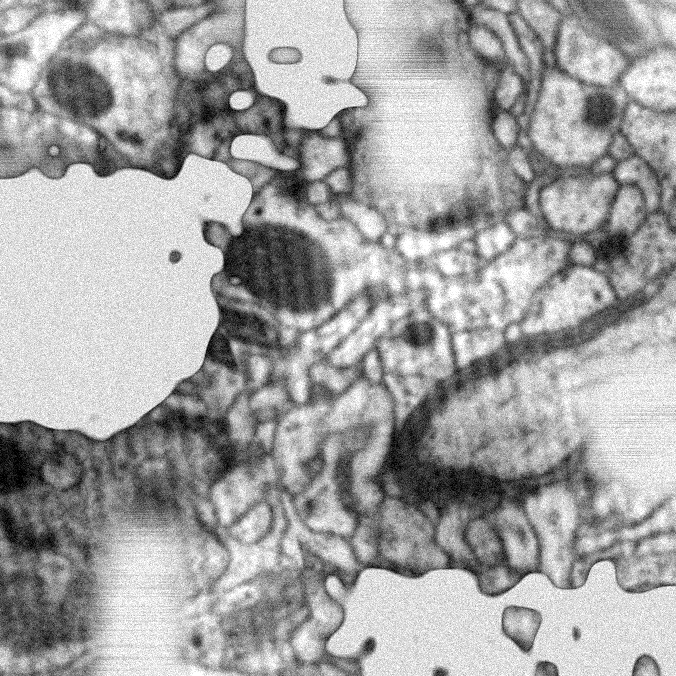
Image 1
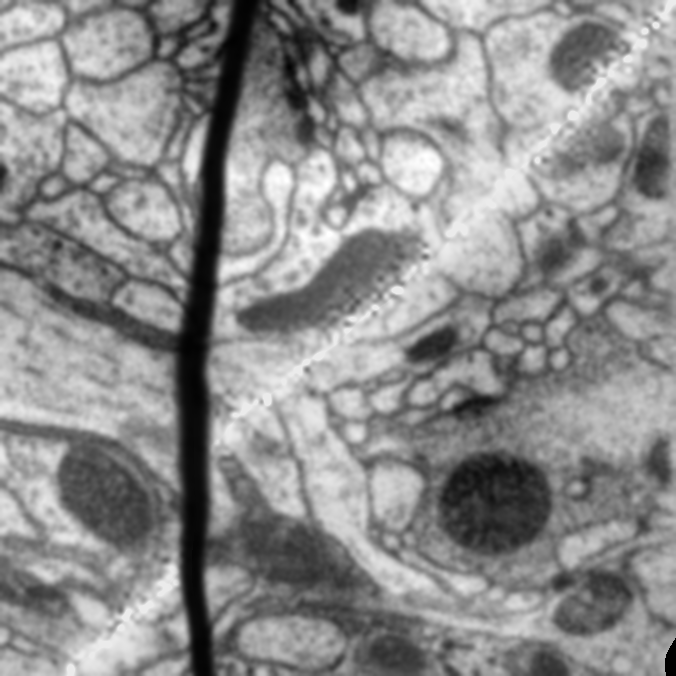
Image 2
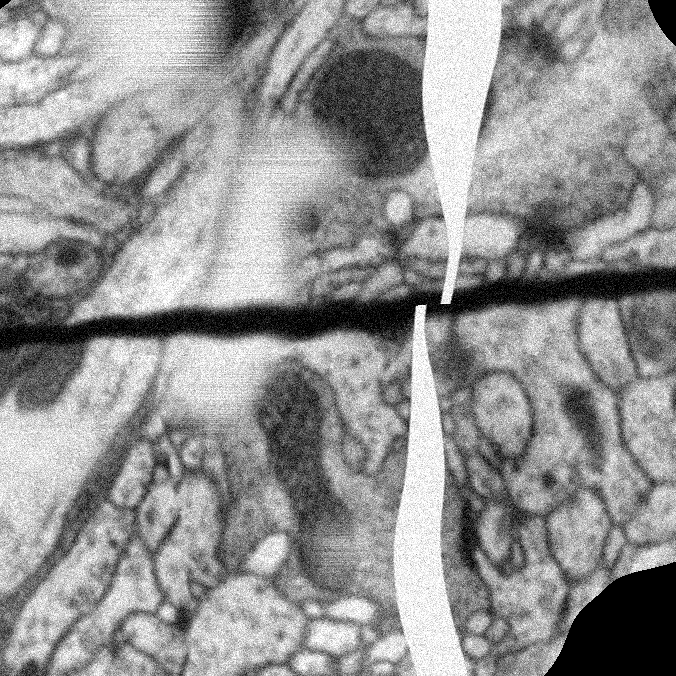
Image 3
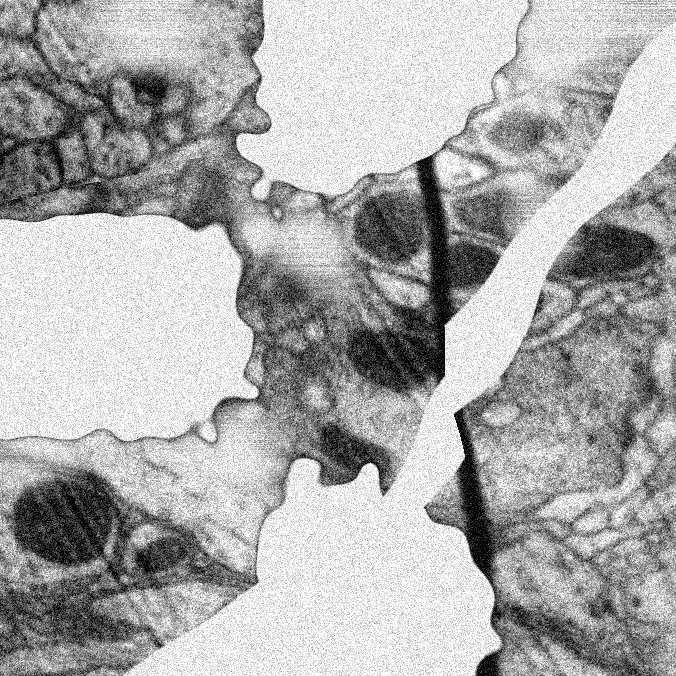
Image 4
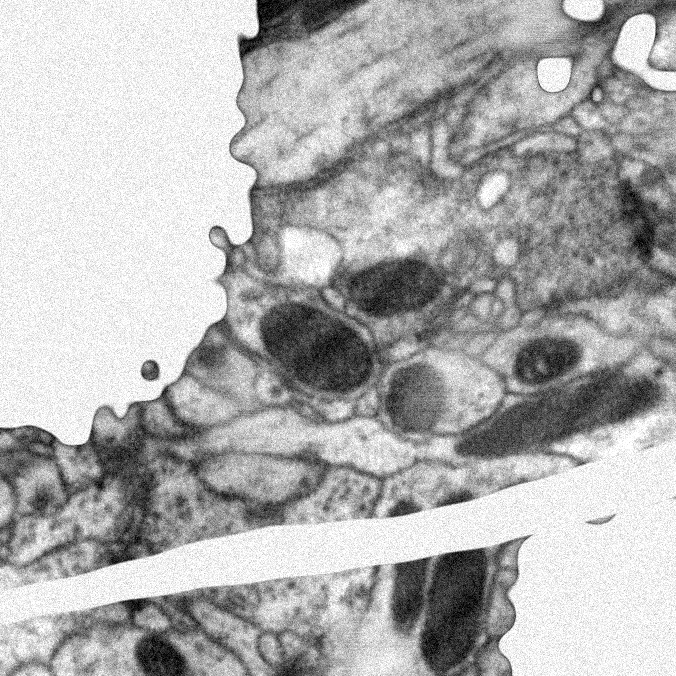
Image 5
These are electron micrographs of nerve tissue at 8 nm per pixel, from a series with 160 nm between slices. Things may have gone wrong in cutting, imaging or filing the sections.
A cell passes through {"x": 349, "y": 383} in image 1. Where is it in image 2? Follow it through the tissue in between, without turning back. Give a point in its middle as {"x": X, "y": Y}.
{"x": 244, "y": 366}

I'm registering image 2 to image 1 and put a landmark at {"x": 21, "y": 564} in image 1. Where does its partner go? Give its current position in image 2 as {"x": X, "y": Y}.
{"x": 641, "y": 557}

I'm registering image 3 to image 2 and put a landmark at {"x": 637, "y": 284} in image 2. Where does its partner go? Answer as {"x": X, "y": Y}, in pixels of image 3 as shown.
{"x": 669, "y": 229}

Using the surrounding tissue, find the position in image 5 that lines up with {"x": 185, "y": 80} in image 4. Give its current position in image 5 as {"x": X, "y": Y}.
{"x": 190, "y": 600}

